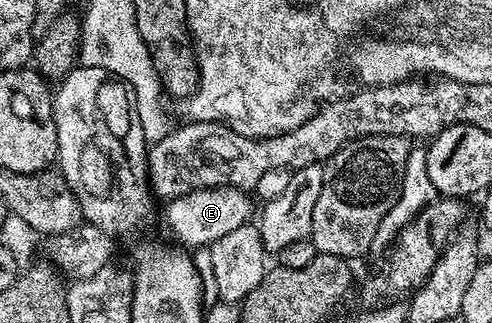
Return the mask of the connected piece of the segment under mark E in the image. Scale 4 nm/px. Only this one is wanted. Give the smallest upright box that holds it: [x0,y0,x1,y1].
[163,188,253,250]

